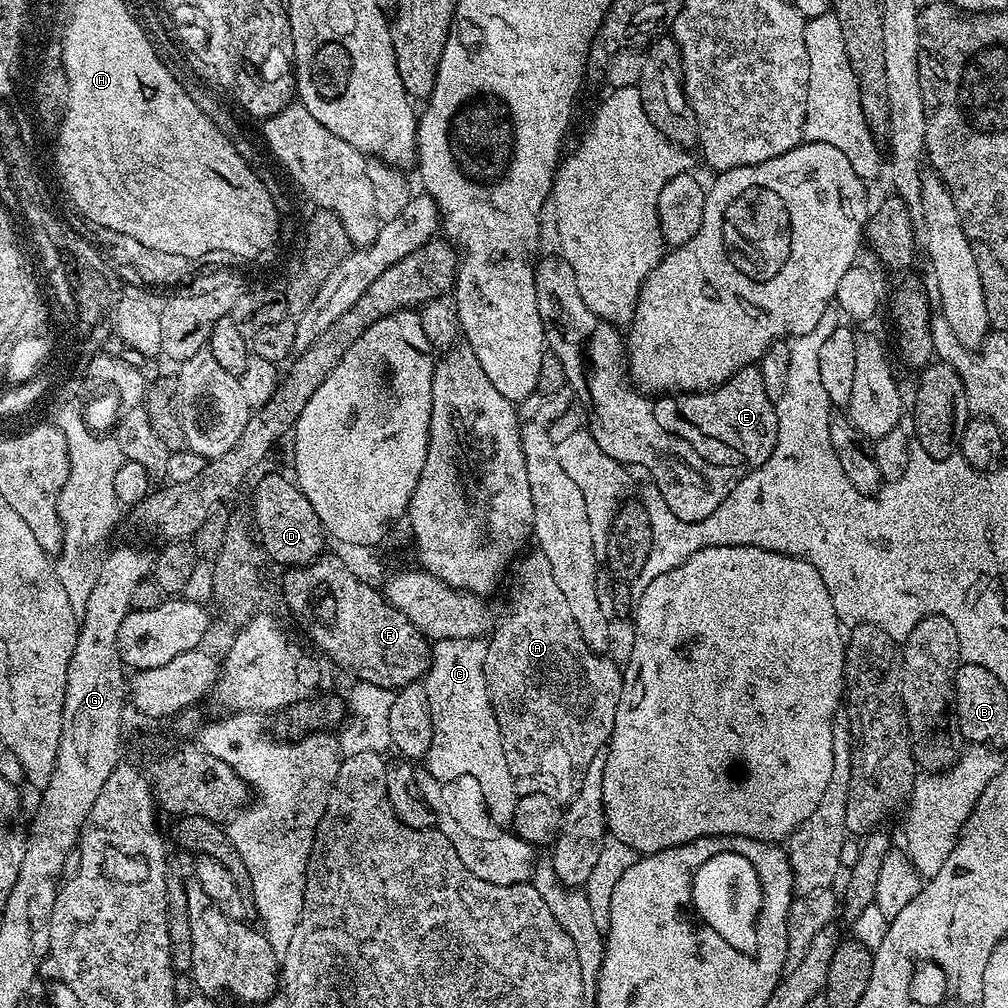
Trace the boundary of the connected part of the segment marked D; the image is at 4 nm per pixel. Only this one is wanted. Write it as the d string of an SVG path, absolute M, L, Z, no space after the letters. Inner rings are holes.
M284 476L262 477L256 484L256 493L252 496L252 512L256 515L254 532L258 537L259 547L274 563L284 564L283 566L303 566L311 564L325 551L324 524L318 518L318 514L314 514L310 498L302 494L295 479L288 477L287 480Z

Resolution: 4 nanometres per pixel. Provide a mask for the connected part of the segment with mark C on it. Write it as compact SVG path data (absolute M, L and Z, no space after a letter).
M446 638L431 645L428 670L422 680L434 726L430 750L426 757L426 769L439 782L456 779L462 775L473 775L482 786L482 794L485 795L485 802L492 816L500 822L512 822L516 818L518 789L516 779L510 774L510 766L506 766L502 734L486 686L484 659L487 649L487 643L480 638Z

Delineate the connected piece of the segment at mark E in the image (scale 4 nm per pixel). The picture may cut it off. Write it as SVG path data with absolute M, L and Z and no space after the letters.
M759 367L739 368L725 384L707 393L706 398L677 398L672 394L659 397L659 407L664 407L662 418L669 431L679 436L690 462L704 468L704 460L722 462L728 466L753 464L756 468L770 458L778 438L778 418L773 400L766 398Z

